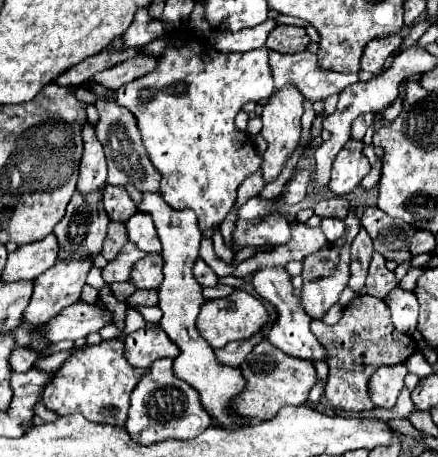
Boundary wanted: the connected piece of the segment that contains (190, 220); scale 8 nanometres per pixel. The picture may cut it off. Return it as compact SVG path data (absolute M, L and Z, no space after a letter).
M143 193L143 201L139 205L139 211L145 211L153 217L155 229L157 229L159 239L163 243L161 255L165 259L165 265L163 265L165 279L159 285L159 309L163 311L159 325L181 351L173 359L173 373L179 379L187 381L193 389L197 389L201 405L211 415L211 419L215 419L225 431L235 431L241 427L241 417L235 413L231 403L245 389L245 377L243 377L241 369L219 363L215 359L213 349L199 335L199 331L195 327L195 319L199 315L199 309L205 303L205 299L201 295L201 285L193 279L193 271L191 271L193 263L199 255L199 243L203 237L199 227L197 227L197 217L189 209L173 211L157 193L149 193L149 195Z

